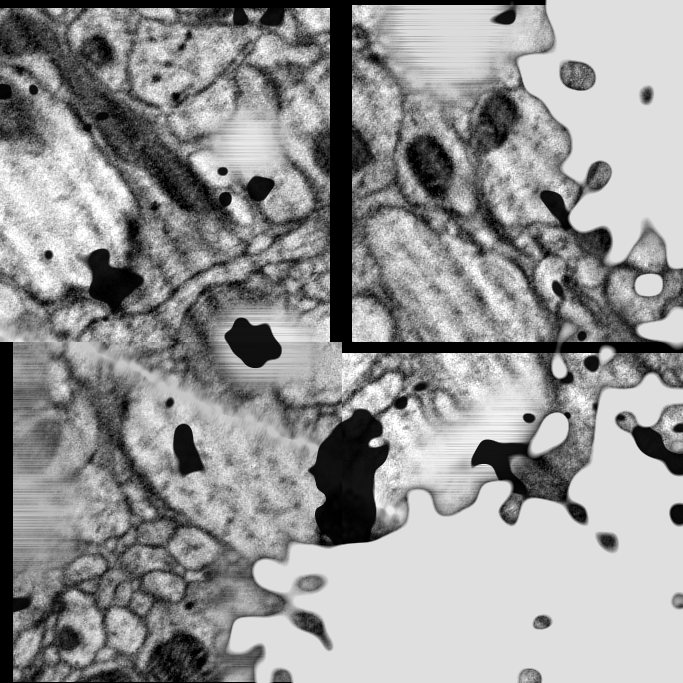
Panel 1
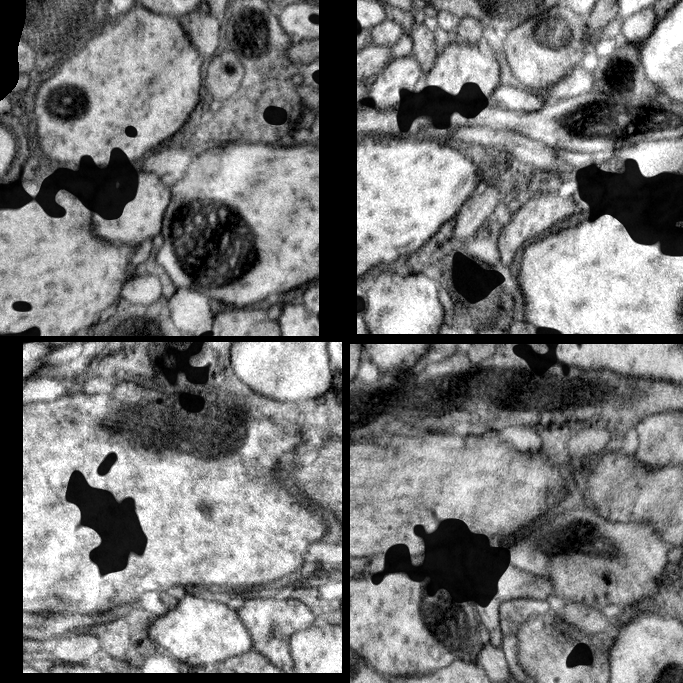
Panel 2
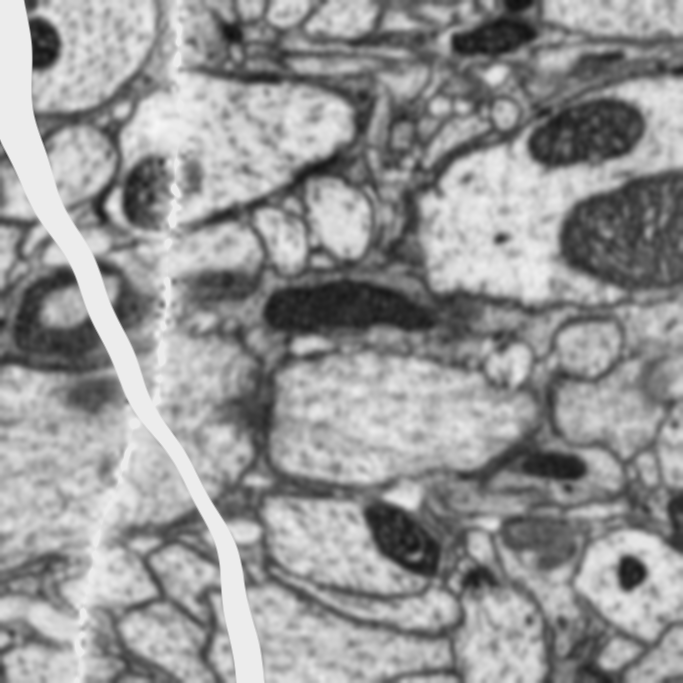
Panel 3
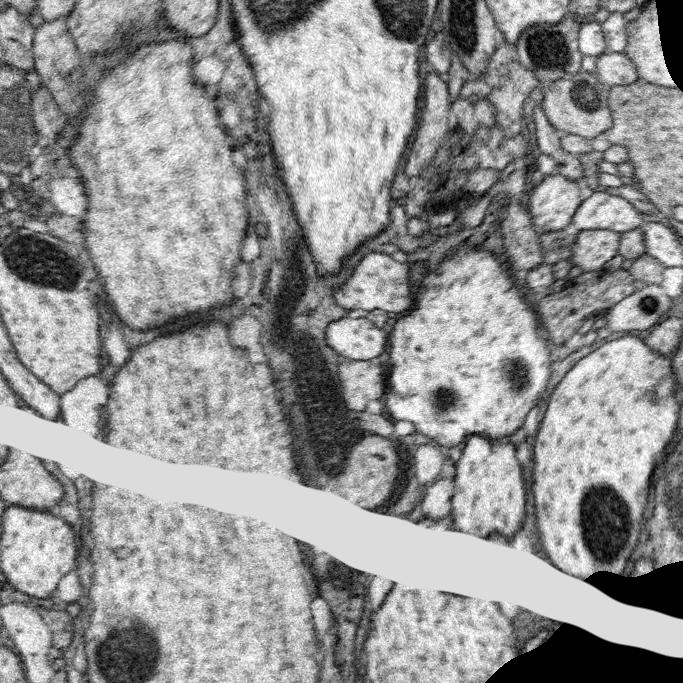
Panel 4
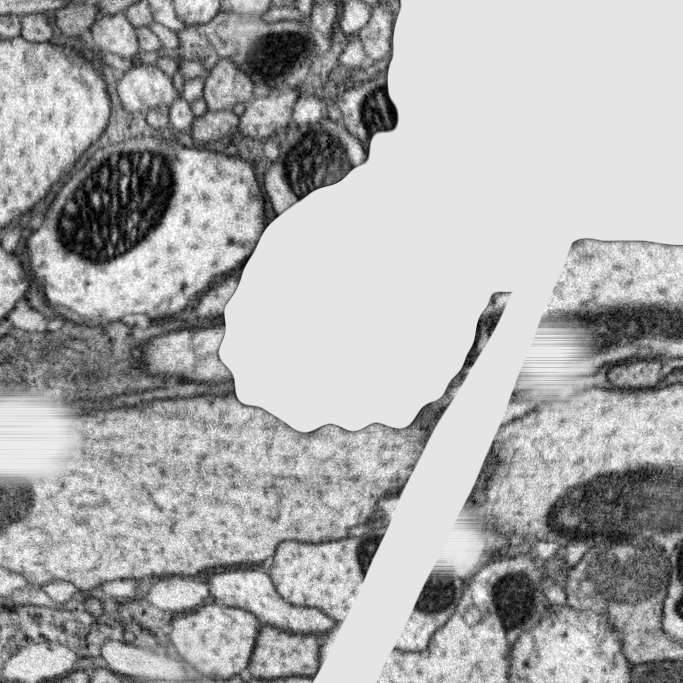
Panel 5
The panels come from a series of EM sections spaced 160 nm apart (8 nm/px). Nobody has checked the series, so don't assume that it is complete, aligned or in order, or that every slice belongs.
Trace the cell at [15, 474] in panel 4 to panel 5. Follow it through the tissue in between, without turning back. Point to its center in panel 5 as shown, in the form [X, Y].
[278, 653]

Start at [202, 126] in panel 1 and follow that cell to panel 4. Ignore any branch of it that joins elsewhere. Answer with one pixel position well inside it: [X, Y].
[190, 4]

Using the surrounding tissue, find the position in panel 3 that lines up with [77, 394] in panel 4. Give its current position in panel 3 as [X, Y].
[258, 529]

